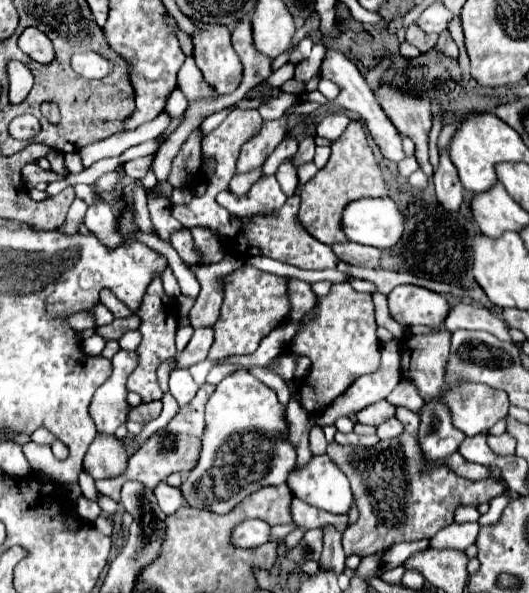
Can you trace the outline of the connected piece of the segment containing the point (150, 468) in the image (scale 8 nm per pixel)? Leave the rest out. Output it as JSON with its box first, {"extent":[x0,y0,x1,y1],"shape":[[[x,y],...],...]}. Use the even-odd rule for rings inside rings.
{"extent":[95,383,215,501],"shape":[[[203,383],[197,391],[197,395],[191,399],[189,405],[181,407],[179,413],[173,417],[173,421],[159,431],[157,435],[153,435],[151,439],[147,439],[129,459],[127,463],[127,471],[123,475],[111,477],[111,479],[103,479],[103,481],[95,481],[97,491],[101,495],[111,497],[113,501],[119,501],[119,491],[121,491],[121,483],[125,479],[137,479],[141,481],[145,487],[153,489],[159,481],[167,479],[171,473],[183,473],[183,471],[193,471],[195,463],[199,459],[199,451],[201,451],[201,437],[205,431],[205,403],[211,397],[211,393],[215,391],[215,385],[211,383]]]}

